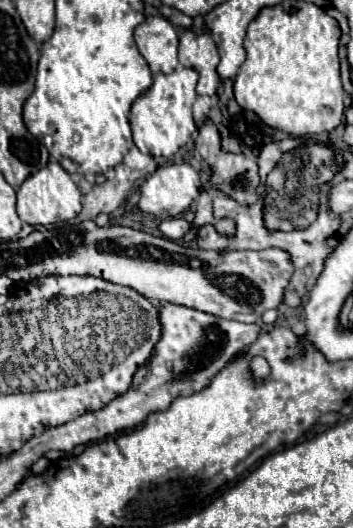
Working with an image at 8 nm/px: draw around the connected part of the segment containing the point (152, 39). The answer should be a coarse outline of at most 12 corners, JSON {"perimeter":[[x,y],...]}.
{"perimeter":[[147,16],[135,42],[151,72],[173,72],[177,32],[169,20]]}

